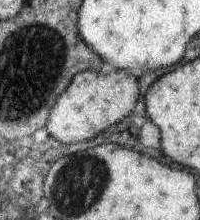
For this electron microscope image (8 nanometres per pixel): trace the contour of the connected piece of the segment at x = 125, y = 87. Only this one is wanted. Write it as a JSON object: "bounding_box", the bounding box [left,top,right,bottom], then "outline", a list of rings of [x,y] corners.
{"bounding_box":[46,68,138,145],"outline":[[[106,68],[100,73],[94,73],[94,71],[88,70],[78,72],[74,76],[69,88],[61,95],[51,112],[46,127],[51,143],[64,143],[65,145],[69,145],[78,143],[78,141],[86,141],[86,139],[94,138],[96,133],[102,133],[104,129],[108,129],[111,125],[117,124],[118,121],[132,112],[136,99],[138,99],[138,83],[135,77],[128,75],[127,71]]]}

